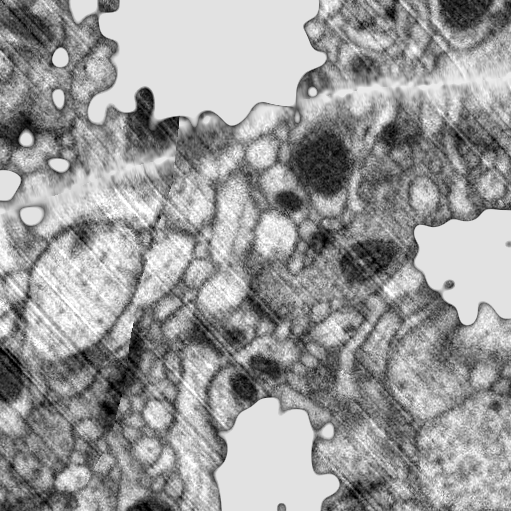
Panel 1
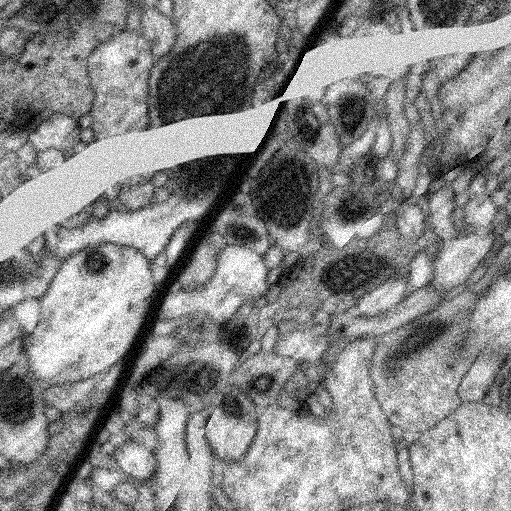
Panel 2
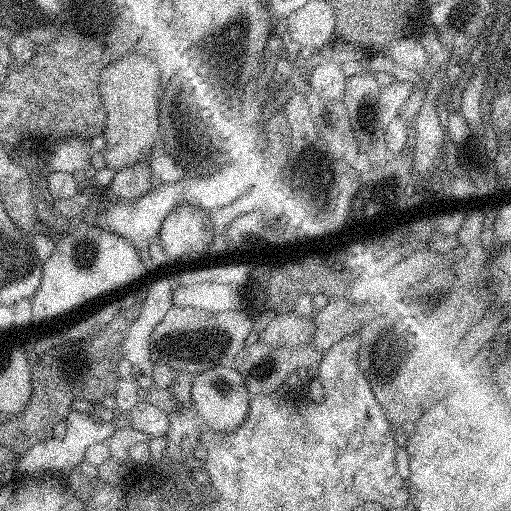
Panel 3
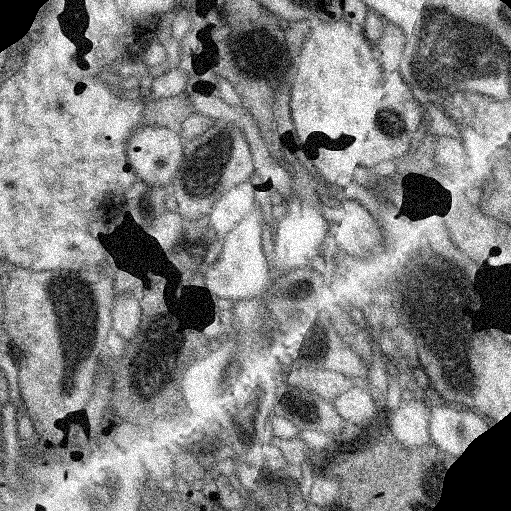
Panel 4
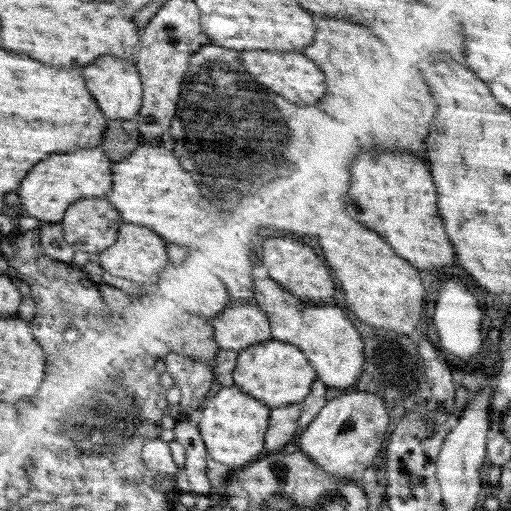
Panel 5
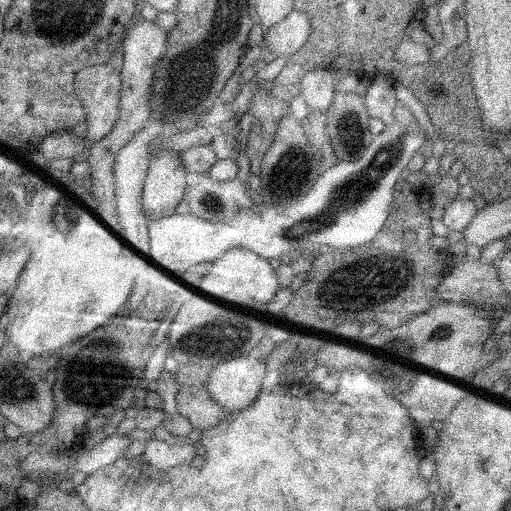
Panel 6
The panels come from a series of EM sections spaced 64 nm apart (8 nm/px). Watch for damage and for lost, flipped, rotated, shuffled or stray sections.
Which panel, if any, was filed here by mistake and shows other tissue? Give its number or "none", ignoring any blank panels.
5

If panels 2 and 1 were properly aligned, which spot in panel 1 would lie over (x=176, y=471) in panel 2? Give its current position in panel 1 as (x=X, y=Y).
(x=199, y=421)

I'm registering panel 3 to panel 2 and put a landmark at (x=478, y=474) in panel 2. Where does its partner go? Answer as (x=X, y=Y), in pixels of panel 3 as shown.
(x=469, y=461)

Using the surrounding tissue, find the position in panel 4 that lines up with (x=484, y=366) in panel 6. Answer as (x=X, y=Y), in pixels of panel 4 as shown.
(x=12, y=398)

